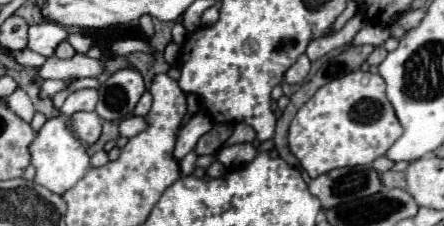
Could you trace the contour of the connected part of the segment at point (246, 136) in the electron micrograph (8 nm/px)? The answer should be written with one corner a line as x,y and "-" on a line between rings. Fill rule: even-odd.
237,124
234,128
233,136
223,144
223,147
245,142
252,143
253,140
255,140
255,132
251,130
251,126
247,126
247,124

